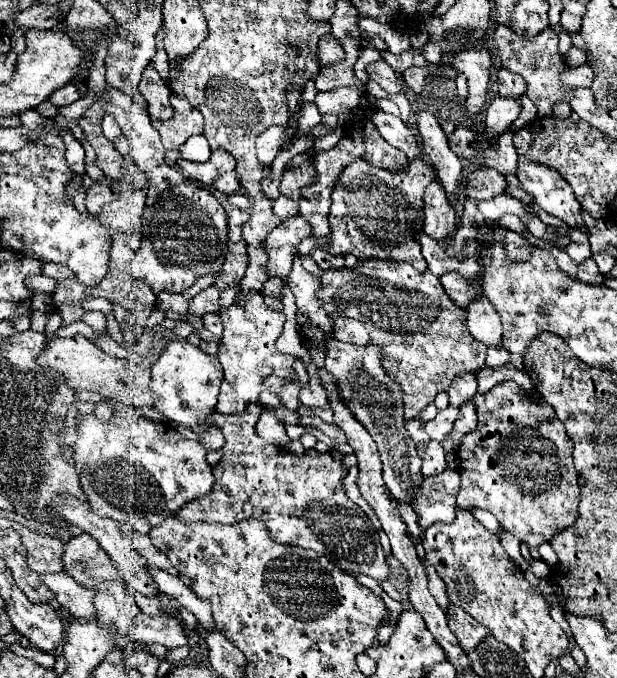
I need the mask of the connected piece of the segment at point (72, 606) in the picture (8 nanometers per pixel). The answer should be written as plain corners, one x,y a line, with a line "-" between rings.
64,571
52,573
52,575
42,575
42,579
48,585
48,589
56,595
58,603
74,619
88,621
88,619
92,619
96,615
96,609
94,609
94,595
96,595
96,591
74,583
72,577
66,575

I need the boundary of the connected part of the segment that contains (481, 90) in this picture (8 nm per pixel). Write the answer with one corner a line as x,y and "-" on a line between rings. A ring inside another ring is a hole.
468,49
460,51
454,57
454,67
462,71
468,79
468,99
466,99
466,111
468,115
476,117
482,113
482,107
486,103
486,91
488,91
488,81
490,81
490,55
488,51
478,51
478,49

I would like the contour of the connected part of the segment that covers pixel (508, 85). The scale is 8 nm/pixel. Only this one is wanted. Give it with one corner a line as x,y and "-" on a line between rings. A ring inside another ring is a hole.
506,69
498,71
498,93
500,97
520,97
524,93
524,79

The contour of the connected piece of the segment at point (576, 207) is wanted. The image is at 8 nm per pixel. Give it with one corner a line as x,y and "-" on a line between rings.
518,159
518,179
522,189
528,191
546,213
562,219
570,227
584,231
584,223
580,223
582,207
576,201
572,187
558,171
526,159

